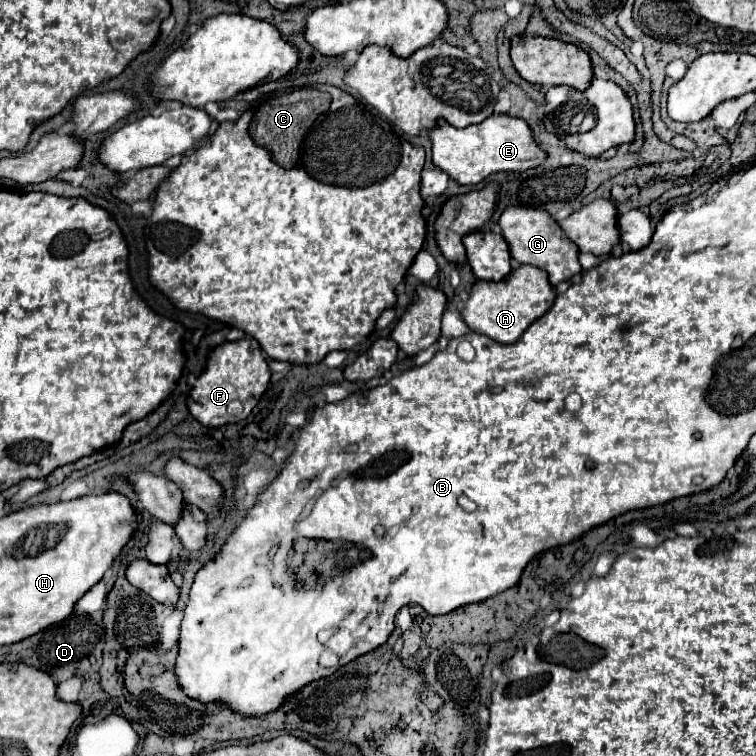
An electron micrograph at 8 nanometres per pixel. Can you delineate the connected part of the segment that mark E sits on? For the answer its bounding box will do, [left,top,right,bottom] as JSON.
[430,115,548,185]

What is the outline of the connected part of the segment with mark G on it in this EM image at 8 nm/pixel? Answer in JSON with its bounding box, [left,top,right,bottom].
[498,207,582,287]

